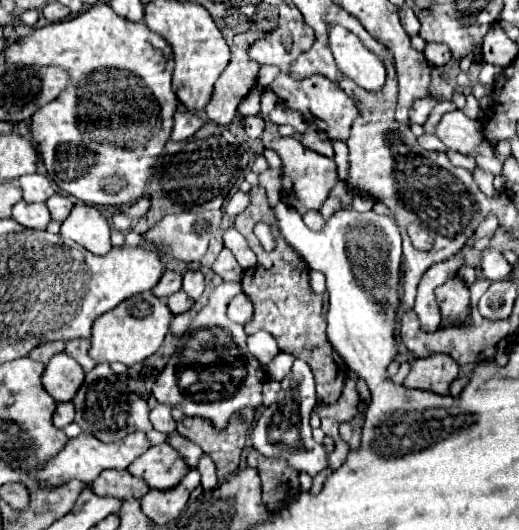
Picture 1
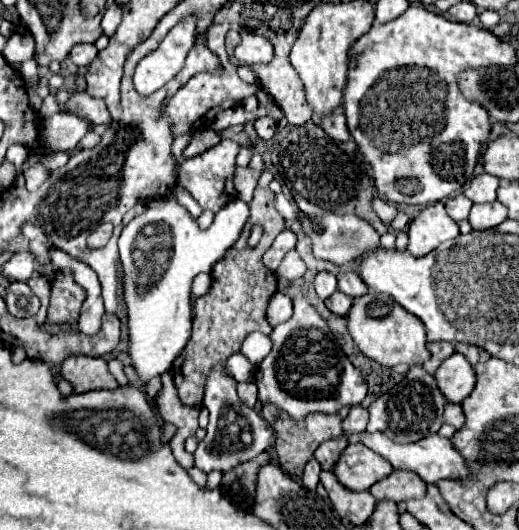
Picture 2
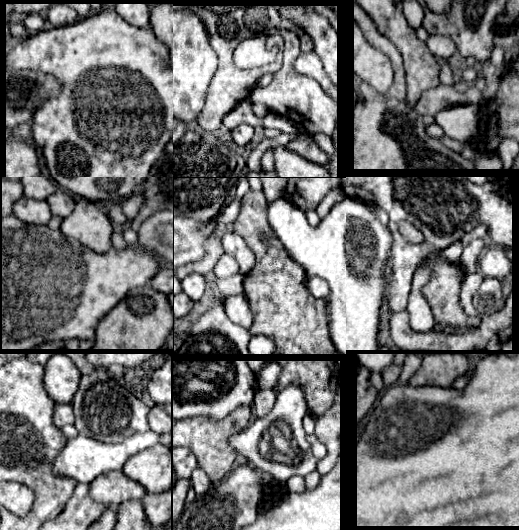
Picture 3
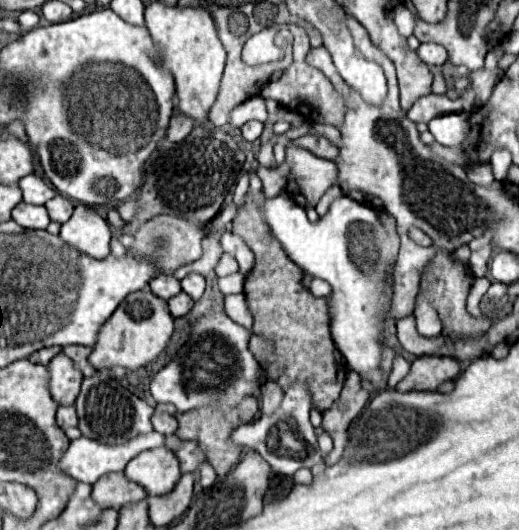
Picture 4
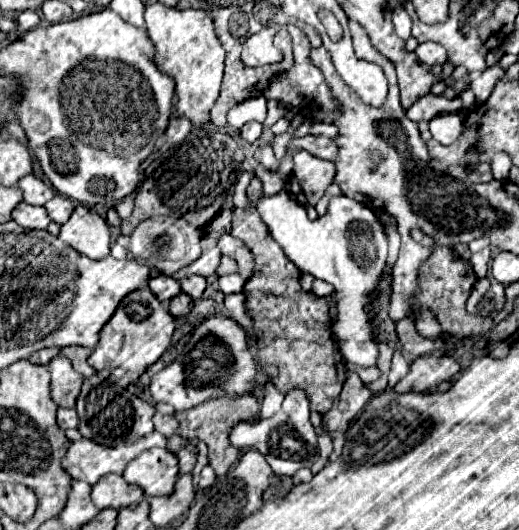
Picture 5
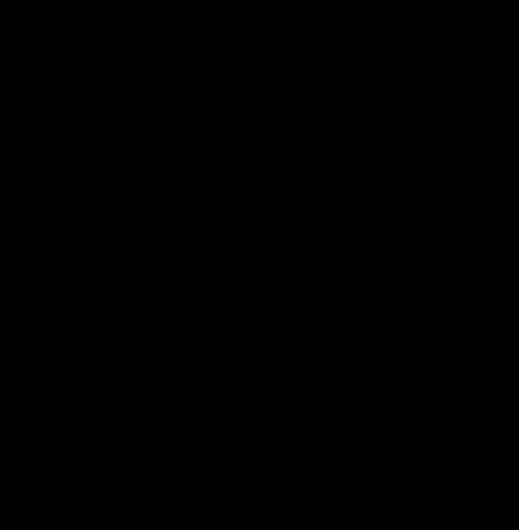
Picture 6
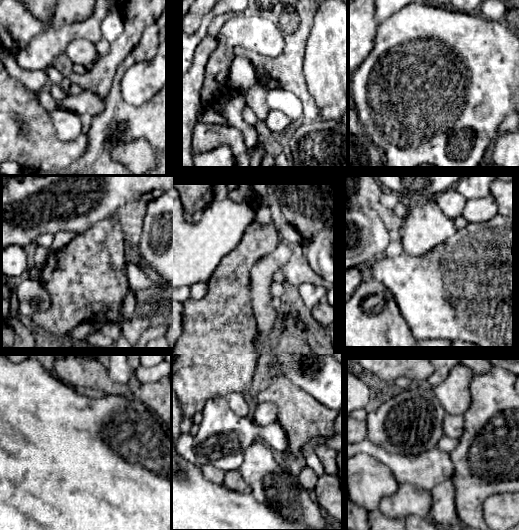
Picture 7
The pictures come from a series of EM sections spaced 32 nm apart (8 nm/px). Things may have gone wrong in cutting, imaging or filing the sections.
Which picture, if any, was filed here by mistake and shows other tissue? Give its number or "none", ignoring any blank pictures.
none

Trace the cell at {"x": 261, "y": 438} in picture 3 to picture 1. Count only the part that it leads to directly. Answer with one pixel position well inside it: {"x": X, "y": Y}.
{"x": 284, "y": 432}

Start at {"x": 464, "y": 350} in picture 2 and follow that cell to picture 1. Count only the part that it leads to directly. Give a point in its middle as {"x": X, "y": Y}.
{"x": 44, "y": 353}

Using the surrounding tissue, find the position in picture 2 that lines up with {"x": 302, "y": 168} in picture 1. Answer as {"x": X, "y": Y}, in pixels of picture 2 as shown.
{"x": 216, "y": 168}

